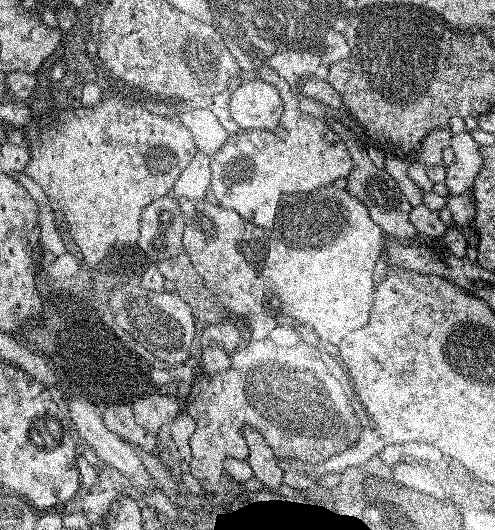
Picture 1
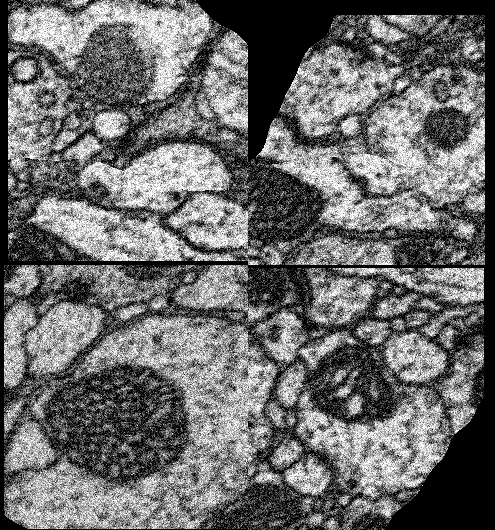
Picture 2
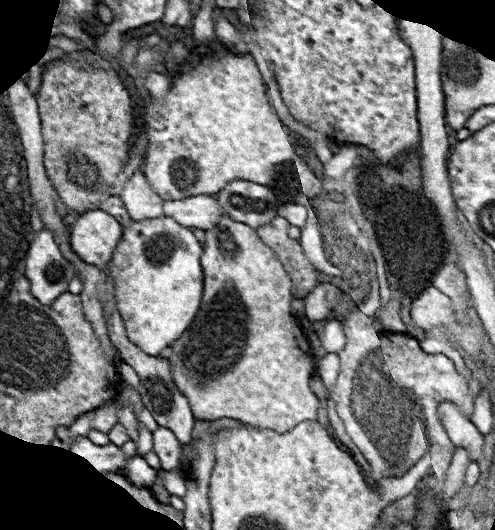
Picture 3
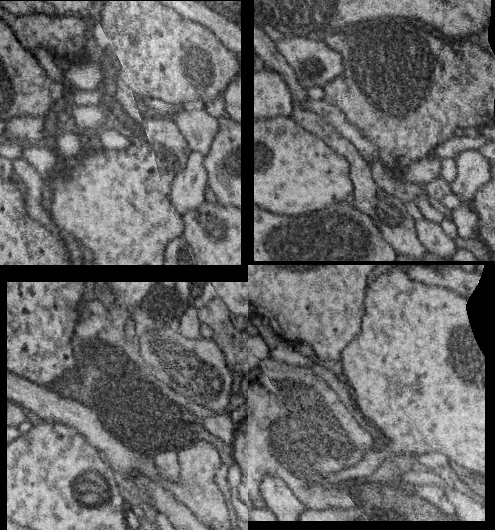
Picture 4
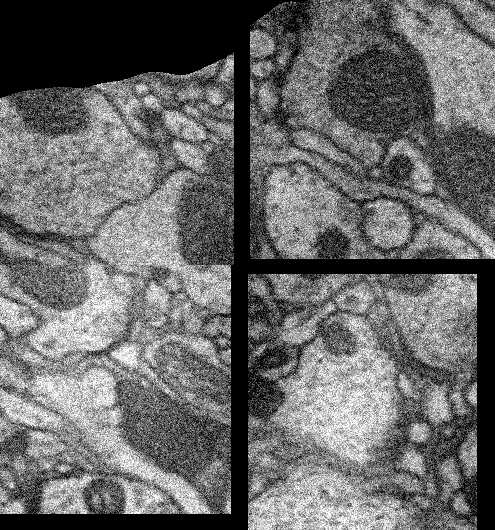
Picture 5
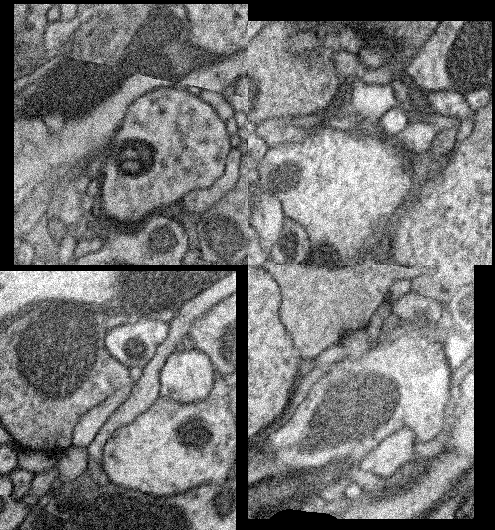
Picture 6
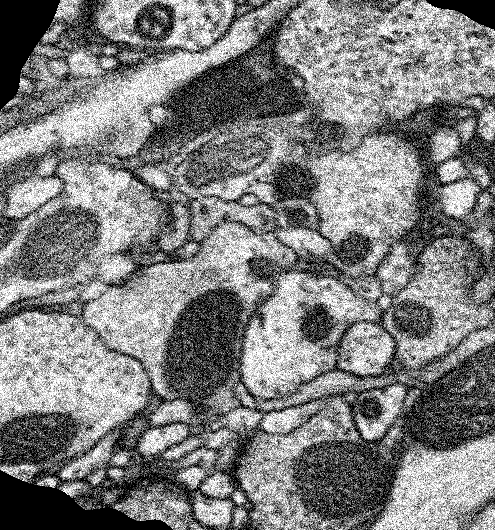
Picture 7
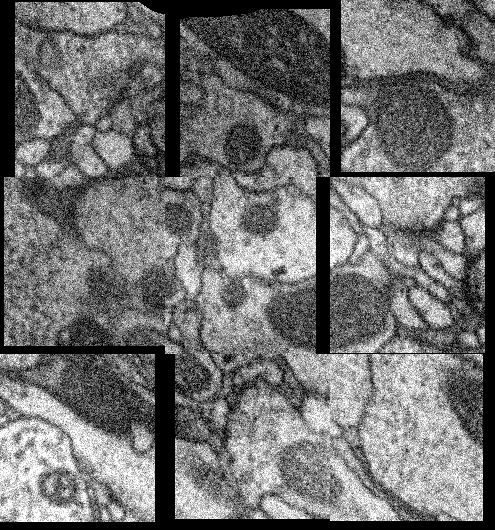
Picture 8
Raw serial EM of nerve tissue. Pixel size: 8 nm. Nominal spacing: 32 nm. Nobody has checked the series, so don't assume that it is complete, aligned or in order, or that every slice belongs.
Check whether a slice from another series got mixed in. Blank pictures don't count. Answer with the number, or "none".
2

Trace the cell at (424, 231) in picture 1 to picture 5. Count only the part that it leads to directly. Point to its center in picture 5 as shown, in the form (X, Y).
(179, 125)

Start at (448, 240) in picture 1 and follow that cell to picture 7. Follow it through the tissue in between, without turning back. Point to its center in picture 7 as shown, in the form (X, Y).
(121, 456)

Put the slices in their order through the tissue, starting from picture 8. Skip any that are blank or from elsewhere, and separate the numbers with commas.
8, 7, 6, 5, 4, 3, 1

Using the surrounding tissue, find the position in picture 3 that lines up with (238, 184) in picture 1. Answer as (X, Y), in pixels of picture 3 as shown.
(174, 252)

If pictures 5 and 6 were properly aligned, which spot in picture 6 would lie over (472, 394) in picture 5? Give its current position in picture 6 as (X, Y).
(371, 60)

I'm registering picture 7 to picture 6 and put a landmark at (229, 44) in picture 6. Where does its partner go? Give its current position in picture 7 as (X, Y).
(288, 27)

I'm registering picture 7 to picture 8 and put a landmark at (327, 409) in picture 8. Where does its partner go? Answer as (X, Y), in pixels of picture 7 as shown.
(115, 277)

